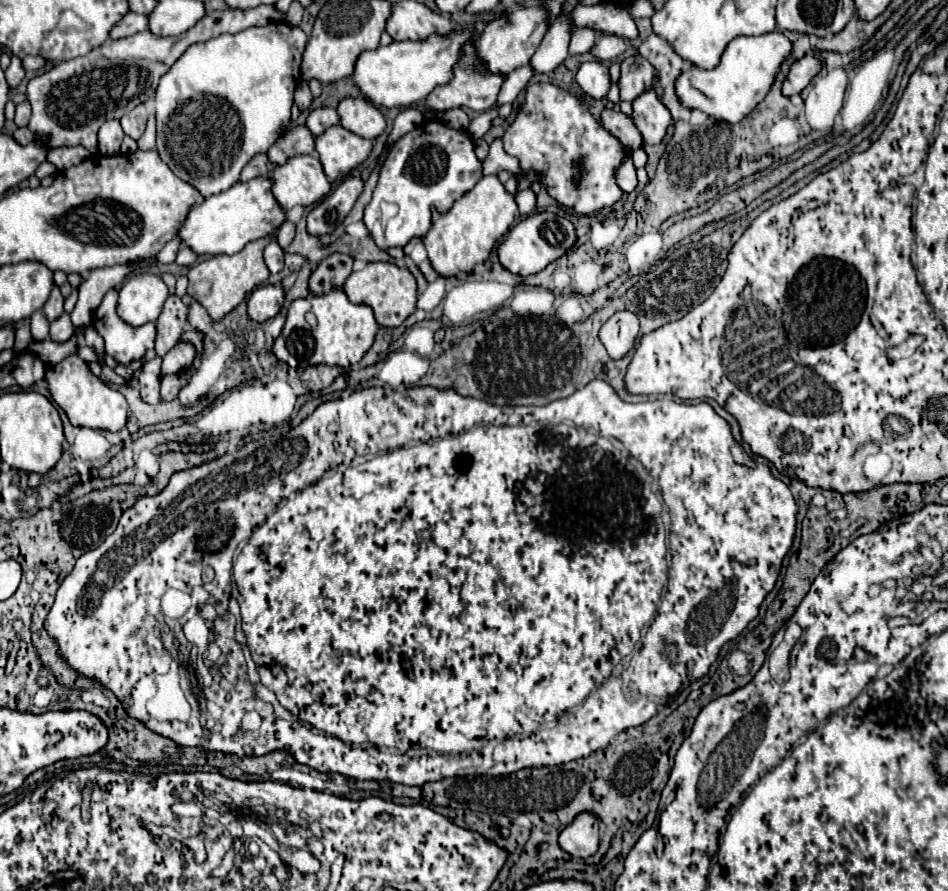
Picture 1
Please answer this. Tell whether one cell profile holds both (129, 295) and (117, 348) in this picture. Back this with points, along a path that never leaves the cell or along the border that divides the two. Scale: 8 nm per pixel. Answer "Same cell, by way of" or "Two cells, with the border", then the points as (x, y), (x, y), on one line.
Two cells, with the border (118, 289), (117, 313), (124, 322), (127, 322), (130, 326), (138, 327), (142, 326), (142, 324), (156, 321)

